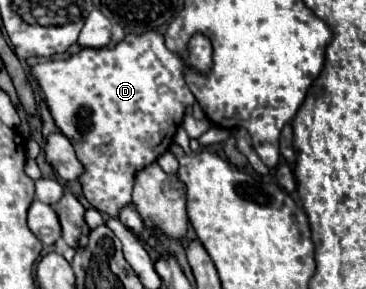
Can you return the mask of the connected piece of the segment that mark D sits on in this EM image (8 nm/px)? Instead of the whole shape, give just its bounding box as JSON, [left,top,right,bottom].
[31,30,211,218]

